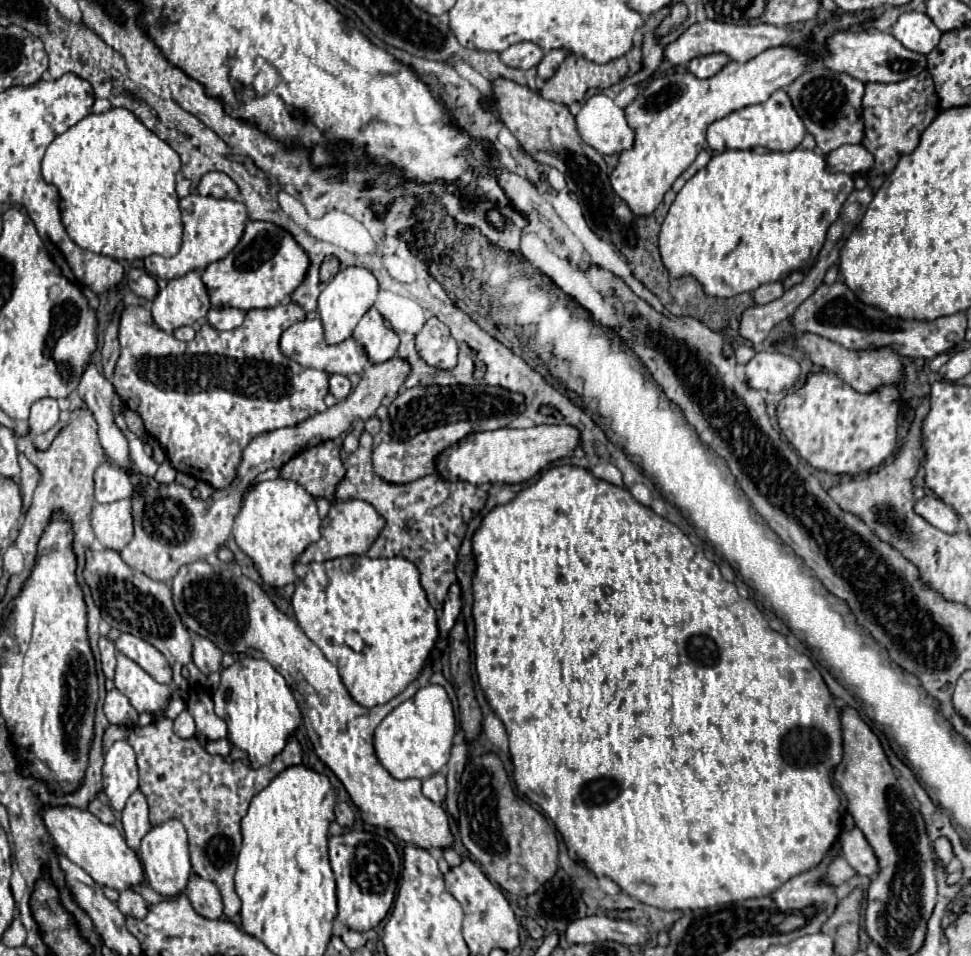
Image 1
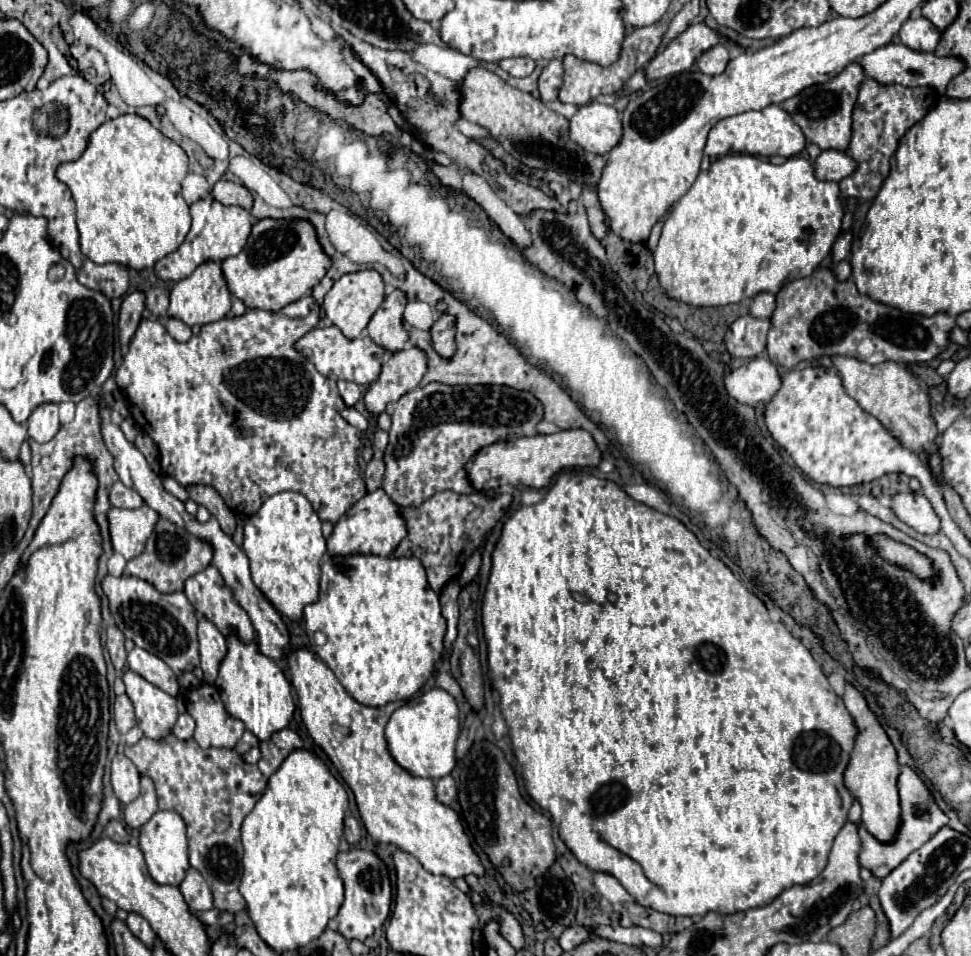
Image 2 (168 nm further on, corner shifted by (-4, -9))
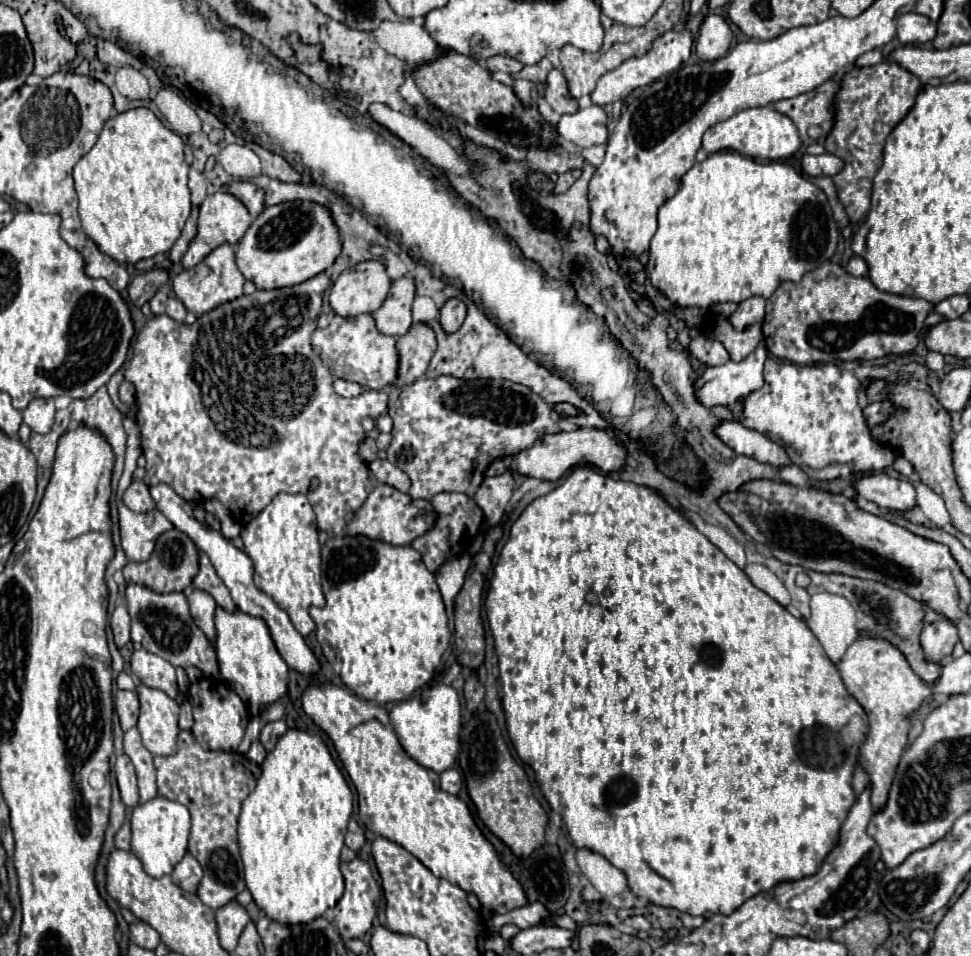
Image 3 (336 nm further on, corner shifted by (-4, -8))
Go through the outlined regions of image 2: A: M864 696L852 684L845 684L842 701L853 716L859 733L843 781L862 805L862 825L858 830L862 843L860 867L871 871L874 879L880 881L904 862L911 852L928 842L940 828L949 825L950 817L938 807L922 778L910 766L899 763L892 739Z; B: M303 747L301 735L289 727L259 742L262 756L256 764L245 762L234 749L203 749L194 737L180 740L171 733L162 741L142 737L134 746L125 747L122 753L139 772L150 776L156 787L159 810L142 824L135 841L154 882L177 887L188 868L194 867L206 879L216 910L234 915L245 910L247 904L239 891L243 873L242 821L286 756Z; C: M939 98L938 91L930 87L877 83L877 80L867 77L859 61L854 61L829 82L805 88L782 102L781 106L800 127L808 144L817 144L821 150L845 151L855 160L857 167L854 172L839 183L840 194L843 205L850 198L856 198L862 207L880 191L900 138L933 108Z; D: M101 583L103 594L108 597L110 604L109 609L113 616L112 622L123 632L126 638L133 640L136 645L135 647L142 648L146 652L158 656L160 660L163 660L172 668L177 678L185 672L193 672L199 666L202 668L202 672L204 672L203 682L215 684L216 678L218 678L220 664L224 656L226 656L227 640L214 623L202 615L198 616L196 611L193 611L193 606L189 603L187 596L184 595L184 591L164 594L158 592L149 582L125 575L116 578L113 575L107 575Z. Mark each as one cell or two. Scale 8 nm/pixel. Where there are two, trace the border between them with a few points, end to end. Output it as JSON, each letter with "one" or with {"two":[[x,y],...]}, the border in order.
{"A":{"two":[[901,765],[896,781],[899,826],[894,838],[889,842],[881,842],[862,825]]},"B":{"two":[[159,810],[174,810],[185,823],[188,846],[187,856],[190,866]]},"C":{"two":[[866,76],[857,89],[857,97],[851,112],[851,133],[845,150]]},"D":{"two":[[198,616],[196,622],[198,665]]}}

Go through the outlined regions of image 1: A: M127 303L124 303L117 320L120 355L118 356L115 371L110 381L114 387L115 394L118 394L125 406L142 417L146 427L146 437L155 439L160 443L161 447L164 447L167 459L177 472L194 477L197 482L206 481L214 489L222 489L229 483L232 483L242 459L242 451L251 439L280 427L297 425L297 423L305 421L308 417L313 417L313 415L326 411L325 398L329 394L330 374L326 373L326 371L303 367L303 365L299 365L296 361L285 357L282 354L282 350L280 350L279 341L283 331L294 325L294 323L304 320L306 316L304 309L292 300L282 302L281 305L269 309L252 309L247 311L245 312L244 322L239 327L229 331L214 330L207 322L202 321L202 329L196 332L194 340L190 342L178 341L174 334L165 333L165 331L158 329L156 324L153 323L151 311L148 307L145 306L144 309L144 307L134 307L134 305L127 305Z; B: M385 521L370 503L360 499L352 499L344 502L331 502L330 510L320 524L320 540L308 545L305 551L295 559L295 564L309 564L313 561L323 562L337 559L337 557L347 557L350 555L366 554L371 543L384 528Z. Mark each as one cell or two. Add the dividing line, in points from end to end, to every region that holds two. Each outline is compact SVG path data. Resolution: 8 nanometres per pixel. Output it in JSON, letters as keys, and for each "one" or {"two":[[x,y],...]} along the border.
{"A":"one","B":"one"}

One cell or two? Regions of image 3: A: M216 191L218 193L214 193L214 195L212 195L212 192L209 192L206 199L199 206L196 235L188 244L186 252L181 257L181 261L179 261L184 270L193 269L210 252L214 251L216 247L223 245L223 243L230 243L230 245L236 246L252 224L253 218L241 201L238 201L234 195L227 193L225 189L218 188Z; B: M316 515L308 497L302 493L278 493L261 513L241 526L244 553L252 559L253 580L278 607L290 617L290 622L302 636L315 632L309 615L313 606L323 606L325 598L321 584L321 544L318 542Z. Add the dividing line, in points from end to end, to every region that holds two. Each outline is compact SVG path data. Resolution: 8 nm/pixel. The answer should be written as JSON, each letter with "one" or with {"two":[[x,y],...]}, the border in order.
{"A":"one","B":"one"}

